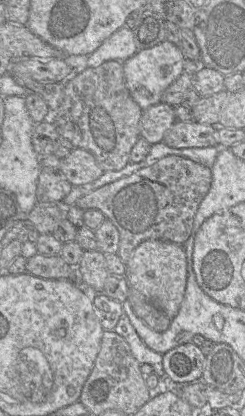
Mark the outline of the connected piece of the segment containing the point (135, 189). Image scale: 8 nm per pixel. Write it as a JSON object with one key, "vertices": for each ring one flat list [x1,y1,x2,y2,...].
{"vertices":[[168,155,132,175,106,184,80,198,74,205,82,210,97,209,119,232,117,255,127,264,135,248,146,240,160,240,184,245,191,234,196,211,208,193,212,182,211,168,178,155]]}

